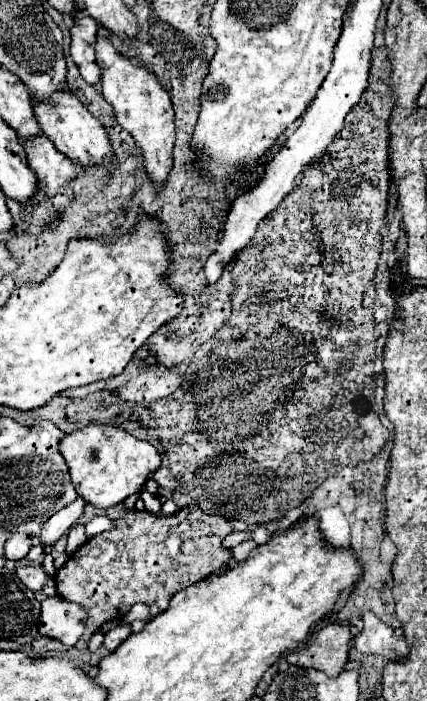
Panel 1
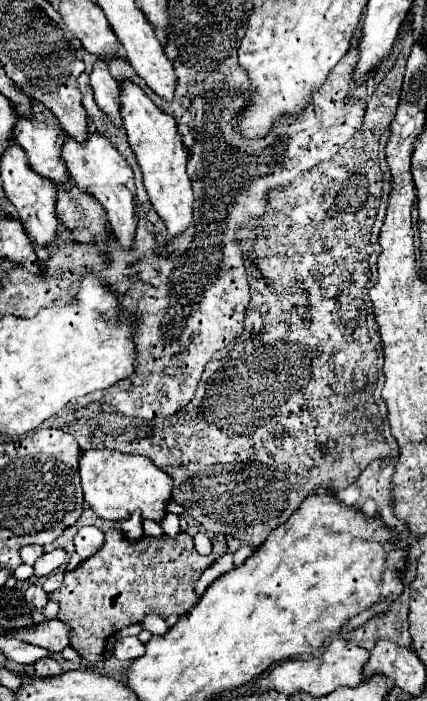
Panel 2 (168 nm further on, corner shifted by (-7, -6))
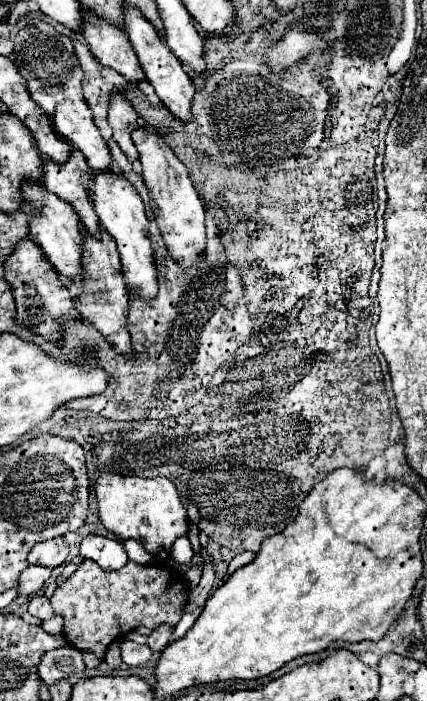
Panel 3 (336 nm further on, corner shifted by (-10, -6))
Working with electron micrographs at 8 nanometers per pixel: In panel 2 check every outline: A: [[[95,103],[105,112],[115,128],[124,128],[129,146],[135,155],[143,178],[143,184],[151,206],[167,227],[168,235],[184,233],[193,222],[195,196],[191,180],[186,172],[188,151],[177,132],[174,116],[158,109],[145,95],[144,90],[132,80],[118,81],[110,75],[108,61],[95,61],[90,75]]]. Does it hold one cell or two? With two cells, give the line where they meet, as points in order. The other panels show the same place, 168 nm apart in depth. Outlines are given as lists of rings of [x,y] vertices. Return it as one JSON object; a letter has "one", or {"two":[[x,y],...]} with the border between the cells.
{"A":{"two":[[120,81],[119,113],[123,127]]}}

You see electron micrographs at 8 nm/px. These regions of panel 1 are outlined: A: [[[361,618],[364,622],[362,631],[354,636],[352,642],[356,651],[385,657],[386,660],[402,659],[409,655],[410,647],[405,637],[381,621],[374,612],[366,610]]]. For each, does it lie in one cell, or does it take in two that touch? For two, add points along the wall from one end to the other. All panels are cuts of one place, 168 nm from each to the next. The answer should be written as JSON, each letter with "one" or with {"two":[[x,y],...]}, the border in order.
{"A":"one"}

